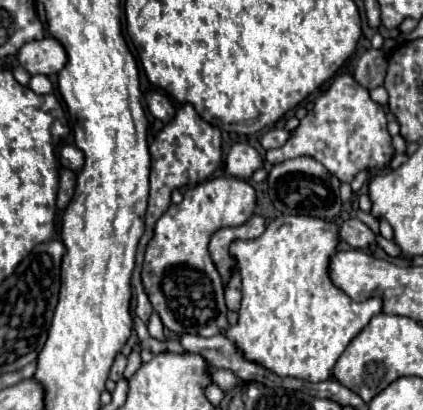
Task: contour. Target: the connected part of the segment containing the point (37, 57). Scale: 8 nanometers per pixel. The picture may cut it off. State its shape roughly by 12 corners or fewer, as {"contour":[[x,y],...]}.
{"contour":[[46,37],[22,45],[18,61],[30,75],[56,75],[66,51]]}

